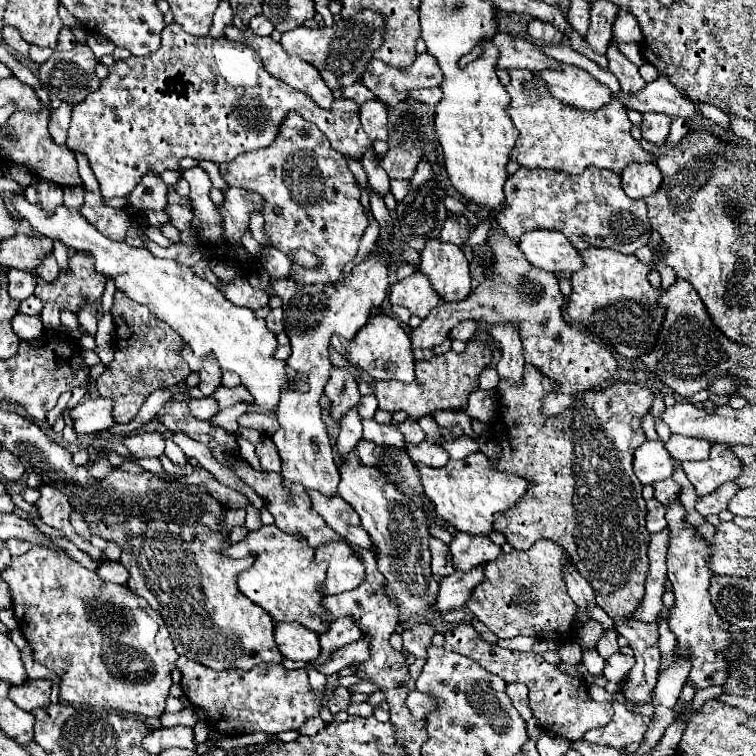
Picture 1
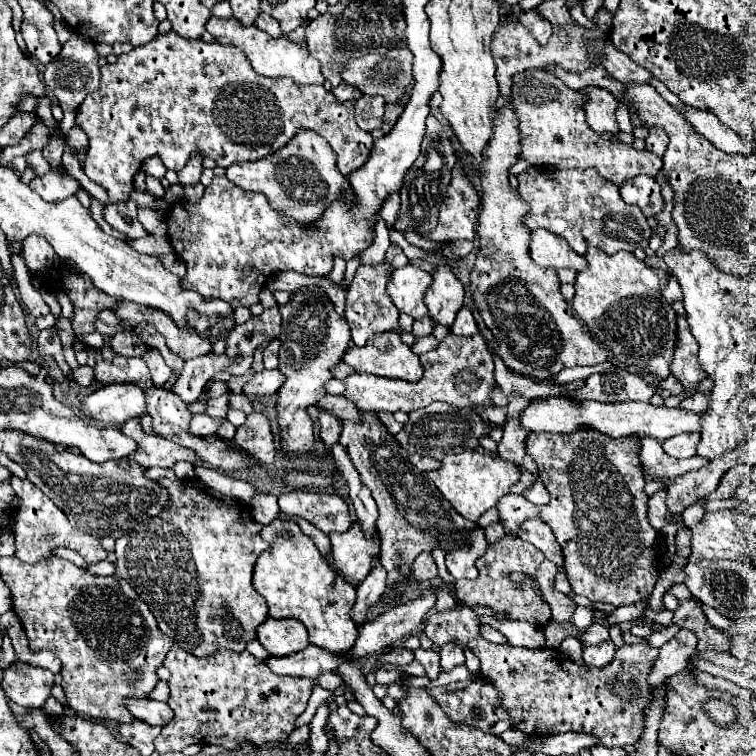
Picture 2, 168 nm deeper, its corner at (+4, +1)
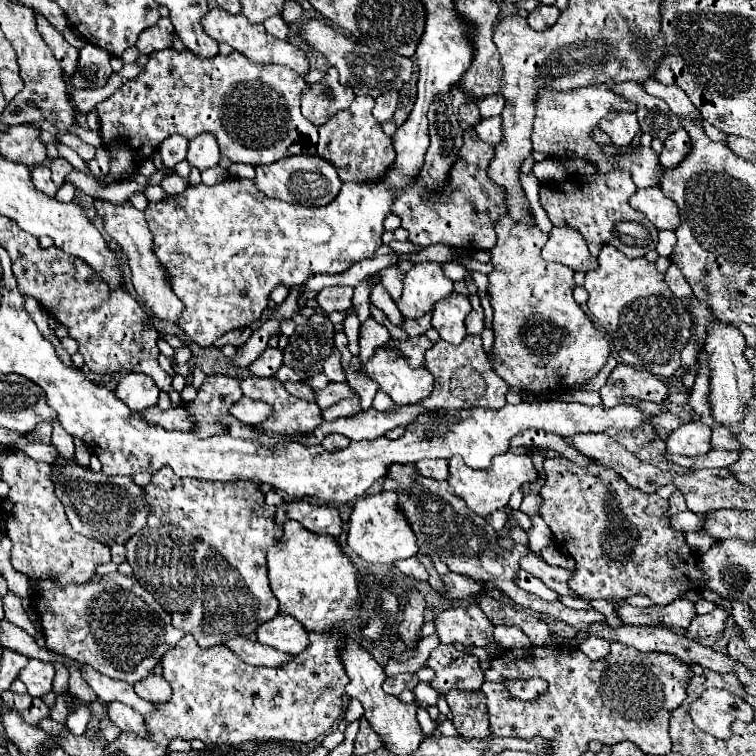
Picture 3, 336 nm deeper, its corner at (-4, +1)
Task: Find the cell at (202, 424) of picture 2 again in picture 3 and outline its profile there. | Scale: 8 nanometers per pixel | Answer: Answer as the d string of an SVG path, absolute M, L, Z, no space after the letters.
M154 405L150 407L150 411L142 411L140 417L146 419L146 423L162 425L168 431L188 431L190 433L190 429L194 427L194 421L184 407L170 407L162 411L158 405Z

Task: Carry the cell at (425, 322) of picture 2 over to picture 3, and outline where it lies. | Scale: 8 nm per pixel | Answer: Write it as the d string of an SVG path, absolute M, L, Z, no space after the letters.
M426 313L426 315L418 317L418 319L406 319L406 317L404 317L404 319L402 319L402 329L404 329L410 337L426 333L426 329L430 329L430 313Z

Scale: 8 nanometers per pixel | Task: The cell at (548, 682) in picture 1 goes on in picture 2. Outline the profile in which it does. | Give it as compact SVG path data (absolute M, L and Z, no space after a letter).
M452 607L444 613L428 615L424 633L434 641L436 647L454 639L480 659L480 673L488 683L498 687L502 705L510 711L516 729L530 737L582 731L596 735L600 745L606 747L624 747L638 741L644 729L644 709L652 699L646 677L658 655L658 649L650 647L648 643L624 645L616 651L616 657L610 665L602 669L582 669L556 649L526 649L510 647L508 643L488 643L478 633L478 627L480 621L470 607Z

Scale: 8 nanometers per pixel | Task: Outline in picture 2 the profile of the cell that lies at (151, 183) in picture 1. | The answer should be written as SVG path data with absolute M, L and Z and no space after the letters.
M158 157L146 159L144 165L142 165L142 169L144 169L146 175L150 175L150 177L154 177L154 179L158 179L158 181L164 179L164 173L166 173L166 167L162 165L162 161L160 161Z

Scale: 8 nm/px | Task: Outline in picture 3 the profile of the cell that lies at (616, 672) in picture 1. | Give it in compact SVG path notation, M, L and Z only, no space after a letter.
M588 637L580 643L580 651L586 653L590 659L602 659L608 651L610 651L610 643L606 639L598 639L598 637Z

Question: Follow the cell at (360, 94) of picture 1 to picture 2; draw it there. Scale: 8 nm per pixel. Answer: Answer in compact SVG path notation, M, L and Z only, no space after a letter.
M340 83L338 87L334 87L334 89L332 89L332 93L334 93L334 95L336 95L336 99L340 99L342 103L360 99L360 91L358 91L356 87L350 87L348 83Z

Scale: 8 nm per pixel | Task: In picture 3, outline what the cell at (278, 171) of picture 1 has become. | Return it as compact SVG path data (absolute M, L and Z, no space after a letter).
M294 155L290 159L282 159L278 163L270 163L266 167L256 167L256 185L258 189L274 199L298 203L298 205L328 205L340 191L342 181L338 179L336 169L322 157L314 155Z

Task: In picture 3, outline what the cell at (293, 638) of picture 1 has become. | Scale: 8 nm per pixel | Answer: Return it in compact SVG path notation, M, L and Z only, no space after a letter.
M276 615L268 623L260 623L256 635L260 643L288 655L298 655L308 647L306 629L290 615Z

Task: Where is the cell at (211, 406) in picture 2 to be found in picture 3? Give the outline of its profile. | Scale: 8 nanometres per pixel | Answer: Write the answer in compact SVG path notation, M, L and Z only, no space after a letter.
M242 397L238 403L234 403L234 407L230 409L230 413L244 425L258 425L262 421L268 419L270 415L270 405L262 403L262 401L254 401L250 397Z

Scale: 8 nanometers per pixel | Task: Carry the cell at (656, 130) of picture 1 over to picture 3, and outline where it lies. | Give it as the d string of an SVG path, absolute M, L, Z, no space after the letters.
M678 129L674 135L670 135L664 141L664 151L660 153L660 163L668 169L674 169L678 165L678 161L682 161L682 157L686 157L690 153L690 135L684 129Z

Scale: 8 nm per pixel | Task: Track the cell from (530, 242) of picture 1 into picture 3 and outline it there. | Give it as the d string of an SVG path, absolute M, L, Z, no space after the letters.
M554 227L548 243L542 249L544 261L554 261L570 267L572 271L592 271L598 267L596 257L590 255L584 237L572 227Z

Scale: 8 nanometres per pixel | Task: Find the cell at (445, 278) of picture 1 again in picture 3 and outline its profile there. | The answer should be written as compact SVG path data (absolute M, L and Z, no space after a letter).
M452 293L452 297L442 299L432 309L432 327L438 331L440 339L460 345L466 337L464 319L470 313L470 301L464 295Z

